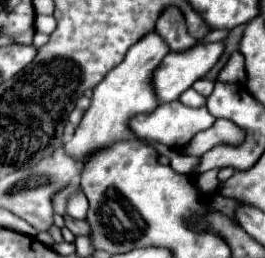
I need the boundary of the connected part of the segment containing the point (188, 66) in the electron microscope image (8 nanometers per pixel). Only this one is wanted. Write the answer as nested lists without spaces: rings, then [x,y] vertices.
[[[198,43],[196,47],[192,47],[190,51],[184,51],[184,53],[178,53],[178,55],[168,53],[162,59],[162,63],[154,69],[154,75],[152,75],[152,87],[154,87],[158,101],[160,103],[176,101],[182,95],[182,91],[190,89],[196,79],[202,79],[214,67],[218,57],[222,55],[222,49],[224,49],[222,43]]]

